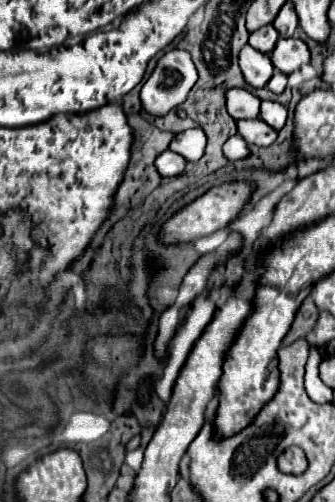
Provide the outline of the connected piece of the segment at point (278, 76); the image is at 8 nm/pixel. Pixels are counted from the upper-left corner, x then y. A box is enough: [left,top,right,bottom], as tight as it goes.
[268,70,286,94]

